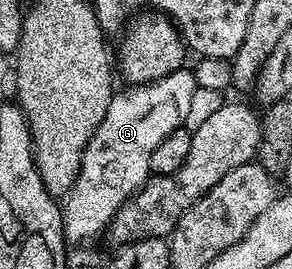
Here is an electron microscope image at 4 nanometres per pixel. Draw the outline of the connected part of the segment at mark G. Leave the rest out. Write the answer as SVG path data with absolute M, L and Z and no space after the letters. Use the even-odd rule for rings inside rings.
M187 66L178 68L174 73L164 75L155 83L138 83L129 86L128 91L117 90L106 109L106 117L102 117L102 125L94 129L94 137L86 145L86 153L82 157L82 165L78 169L78 177L74 185L62 199L62 214L64 216L65 244L88 243L96 234L107 232L112 218L122 209L122 205L143 187L150 177L150 156L175 131L181 130L192 111L192 102L198 96L195 70ZM156 99L164 106L164 111L156 111Z

